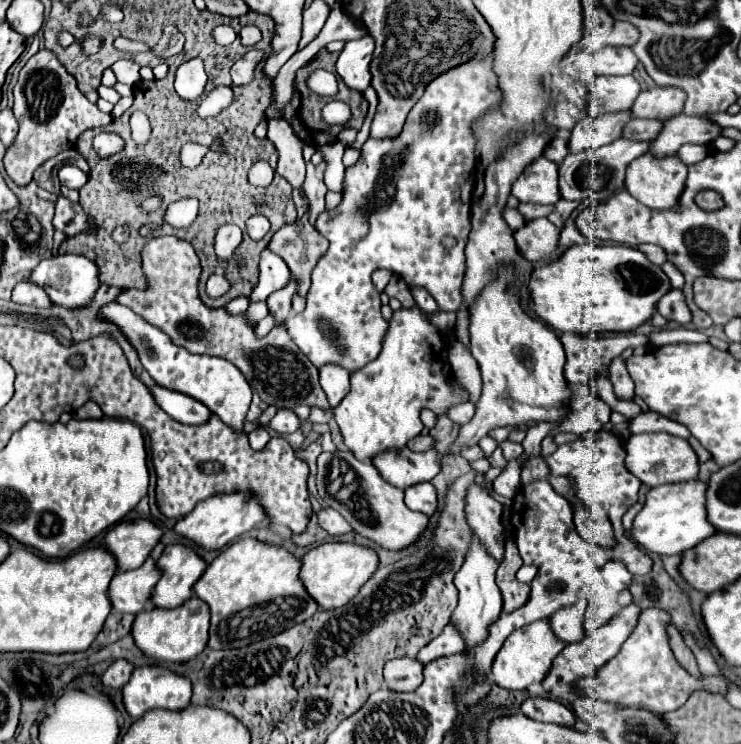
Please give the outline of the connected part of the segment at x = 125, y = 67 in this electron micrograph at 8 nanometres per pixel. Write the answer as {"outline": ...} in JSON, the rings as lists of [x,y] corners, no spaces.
{"outline":[[[117,60],[111,68],[113,68],[117,80],[127,84],[127,86],[135,86],[141,80],[141,76],[139,76],[141,66],[137,62],[133,62],[133,60]]]}

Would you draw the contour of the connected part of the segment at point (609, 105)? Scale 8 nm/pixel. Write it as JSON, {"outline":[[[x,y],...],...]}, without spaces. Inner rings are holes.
{"outline":[[[597,76],[593,82],[593,96],[591,102],[597,102],[605,106],[605,112],[619,112],[619,110],[627,110],[631,108],[631,104],[635,102],[635,96],[639,96],[641,86],[633,76]]]}

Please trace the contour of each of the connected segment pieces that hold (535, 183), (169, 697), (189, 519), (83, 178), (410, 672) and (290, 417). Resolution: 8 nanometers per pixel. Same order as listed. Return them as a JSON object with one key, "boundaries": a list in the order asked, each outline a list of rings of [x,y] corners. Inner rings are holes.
{"boundaries":[[[[539,158],[525,168],[525,172],[515,180],[513,192],[519,202],[533,204],[557,204],[559,194],[559,166],[547,158]]],[[[161,666],[135,668],[131,680],[123,688],[123,704],[133,720],[143,718],[145,712],[157,710],[157,708],[179,712],[189,704],[189,698],[191,698],[191,682],[183,680],[183,676],[177,676],[171,670],[161,668]]],[[[223,494],[223,496],[211,496],[205,502],[199,502],[197,508],[193,512],[189,512],[187,516],[183,516],[177,524],[175,524],[175,534],[189,538],[191,542],[195,542],[197,546],[205,548],[205,550],[221,550],[223,546],[227,546],[231,540],[239,538],[241,534],[245,534],[247,530],[255,528],[261,520],[265,520],[265,512],[259,506],[259,502],[247,494]]],[[[65,164],[59,168],[59,180],[67,188],[81,188],[87,182],[87,174],[83,170],[79,170],[77,166]]],[[[395,658],[385,664],[385,688],[413,692],[423,682],[423,664],[417,658]]],[[[281,408],[281,410],[277,412],[277,416],[271,420],[269,426],[271,426],[277,434],[287,434],[287,432],[295,432],[295,430],[301,426],[301,420],[299,420],[299,416],[297,416],[293,410]]]]}

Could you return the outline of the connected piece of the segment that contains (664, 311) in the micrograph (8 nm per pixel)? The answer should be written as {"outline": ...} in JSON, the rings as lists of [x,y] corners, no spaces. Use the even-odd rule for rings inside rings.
{"outline":[[[671,290],[663,300],[659,300],[659,314],[665,316],[667,320],[675,320],[679,324],[689,324],[691,322],[691,310],[685,304],[683,290]]]}

